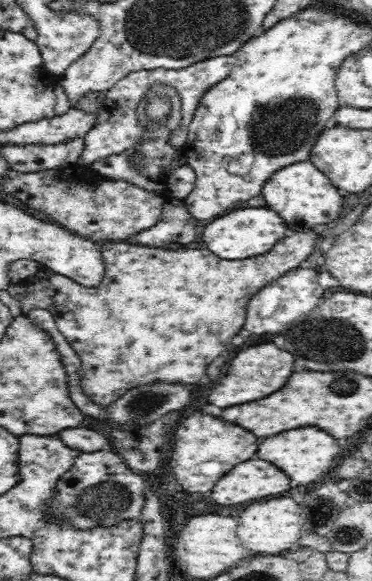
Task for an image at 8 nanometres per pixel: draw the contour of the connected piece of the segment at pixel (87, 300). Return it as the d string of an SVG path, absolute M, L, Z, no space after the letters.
M295 233L285 237L265 255L249 257L245 261L227 261L215 257L205 249L157 249L143 244L128 244L124 241L100 243L105 277L101 285L85 287L70 277L55 273L41 265L38 272L21 281L25 295L19 306L23 314L35 309L45 309L54 317L63 337L70 343L81 360L78 375L80 388L91 401L101 407L115 403L125 391L143 383L167 381L167 383L197 383L207 365L219 357L231 339L243 329L247 303L262 287L279 279L290 269L301 265L314 251L317 235Z

